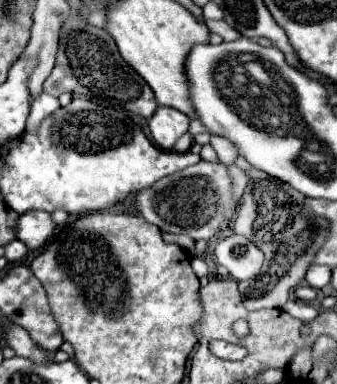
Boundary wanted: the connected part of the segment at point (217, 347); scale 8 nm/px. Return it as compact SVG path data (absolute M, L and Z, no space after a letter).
M212 341L210 343L210 351L220 357L220 359L230 359L230 361L238 361L246 357L246 349L240 345L232 345L226 341Z

